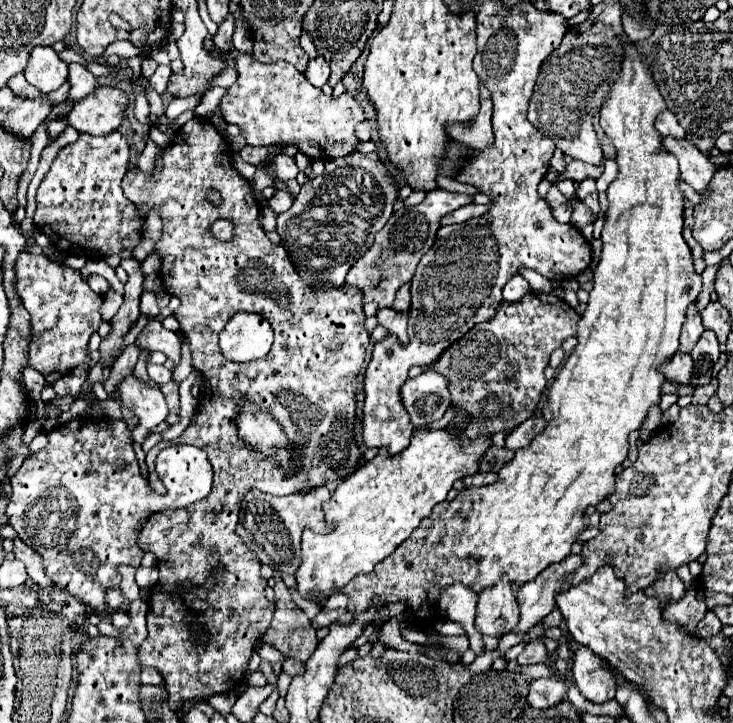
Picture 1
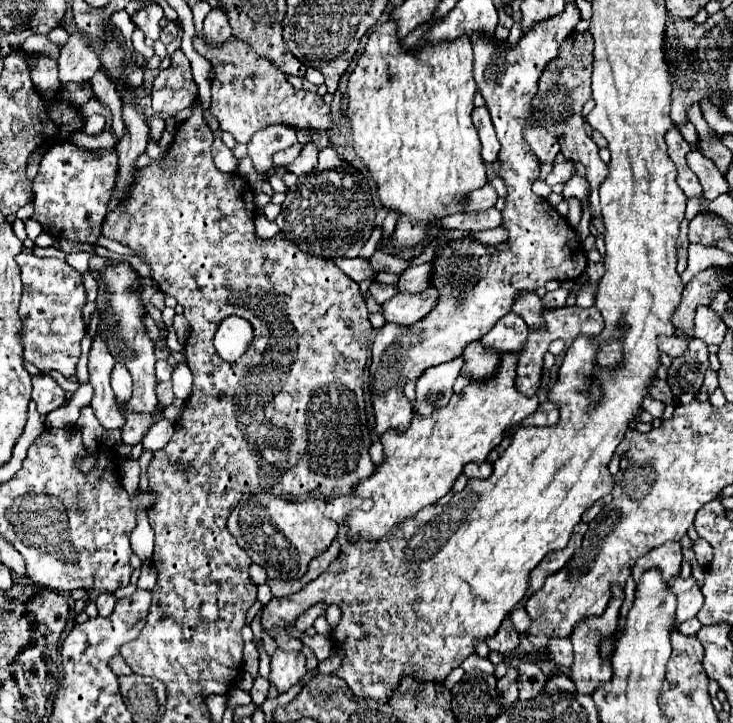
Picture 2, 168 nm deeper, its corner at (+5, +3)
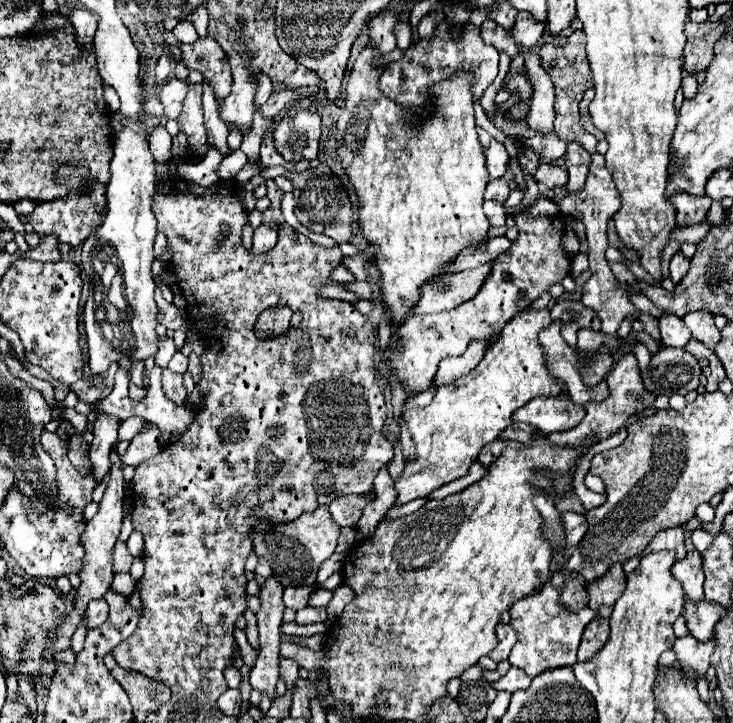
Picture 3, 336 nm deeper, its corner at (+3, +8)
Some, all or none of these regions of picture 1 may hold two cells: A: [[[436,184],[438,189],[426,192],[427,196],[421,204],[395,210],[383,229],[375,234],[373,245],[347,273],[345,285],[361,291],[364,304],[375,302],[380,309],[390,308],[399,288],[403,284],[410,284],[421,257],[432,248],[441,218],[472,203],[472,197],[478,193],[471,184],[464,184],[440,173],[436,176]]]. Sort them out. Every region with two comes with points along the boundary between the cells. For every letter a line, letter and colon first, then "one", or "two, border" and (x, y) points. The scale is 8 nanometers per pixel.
A: two, border (438, 189), (442, 188), (451, 192), (460, 192), (471, 197)

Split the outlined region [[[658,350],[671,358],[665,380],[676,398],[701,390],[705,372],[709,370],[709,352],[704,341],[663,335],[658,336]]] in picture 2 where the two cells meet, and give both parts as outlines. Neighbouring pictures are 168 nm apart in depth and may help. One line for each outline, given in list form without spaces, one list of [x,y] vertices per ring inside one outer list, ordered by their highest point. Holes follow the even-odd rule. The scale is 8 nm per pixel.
[[[675,335],[671,336],[658,336],[658,350],[668,354],[671,359],[675,359],[681,354],[686,352],[688,347],[688,339],[681,340]]]
[[[691,338],[688,342],[686,352],[671,359],[665,379],[676,398],[682,393],[701,390],[705,372],[709,370],[709,352],[704,341]]]

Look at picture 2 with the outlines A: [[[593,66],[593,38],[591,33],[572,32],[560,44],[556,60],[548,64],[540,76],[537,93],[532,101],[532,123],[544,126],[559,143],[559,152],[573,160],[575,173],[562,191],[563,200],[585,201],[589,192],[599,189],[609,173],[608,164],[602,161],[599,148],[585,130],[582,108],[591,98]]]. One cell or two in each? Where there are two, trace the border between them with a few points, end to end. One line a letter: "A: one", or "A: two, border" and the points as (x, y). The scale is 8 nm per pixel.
A: two, border (574, 162), (578, 161), (583, 166), (584, 179), (587, 182), (589, 191)

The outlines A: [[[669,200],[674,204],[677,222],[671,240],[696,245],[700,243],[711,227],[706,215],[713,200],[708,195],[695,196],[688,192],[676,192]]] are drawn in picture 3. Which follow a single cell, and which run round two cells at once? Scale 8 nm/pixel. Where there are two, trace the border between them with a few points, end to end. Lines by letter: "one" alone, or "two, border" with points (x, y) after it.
A: two, border (705, 219), (692, 225), (677, 227)

